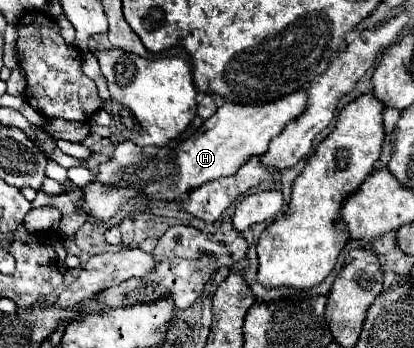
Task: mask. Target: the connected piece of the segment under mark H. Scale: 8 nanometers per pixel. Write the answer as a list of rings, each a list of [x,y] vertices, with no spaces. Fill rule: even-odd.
[[[299,89],[291,95],[265,101],[265,103],[231,103],[225,101],[209,121],[205,121],[197,131],[189,133],[177,147],[139,147],[131,141],[117,145],[111,161],[101,163],[97,179],[83,189],[85,203],[83,209],[99,221],[111,219],[117,209],[131,201],[135,203],[137,191],[141,191],[149,201],[165,199],[175,201],[189,193],[193,187],[205,185],[225,175],[233,175],[241,163],[251,155],[263,155],[269,149],[273,137],[277,137],[287,123],[295,121],[307,109],[307,91]]]

